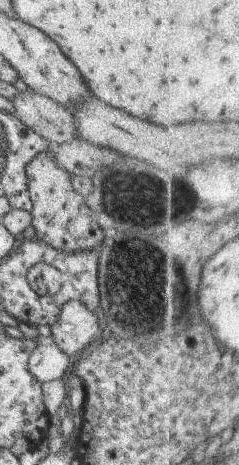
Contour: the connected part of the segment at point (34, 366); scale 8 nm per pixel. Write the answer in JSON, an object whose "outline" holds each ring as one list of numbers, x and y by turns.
{"outline":[[41,341,28,356,27,370,42,384,64,379,65,370,73,366,73,362,54,342]]}

